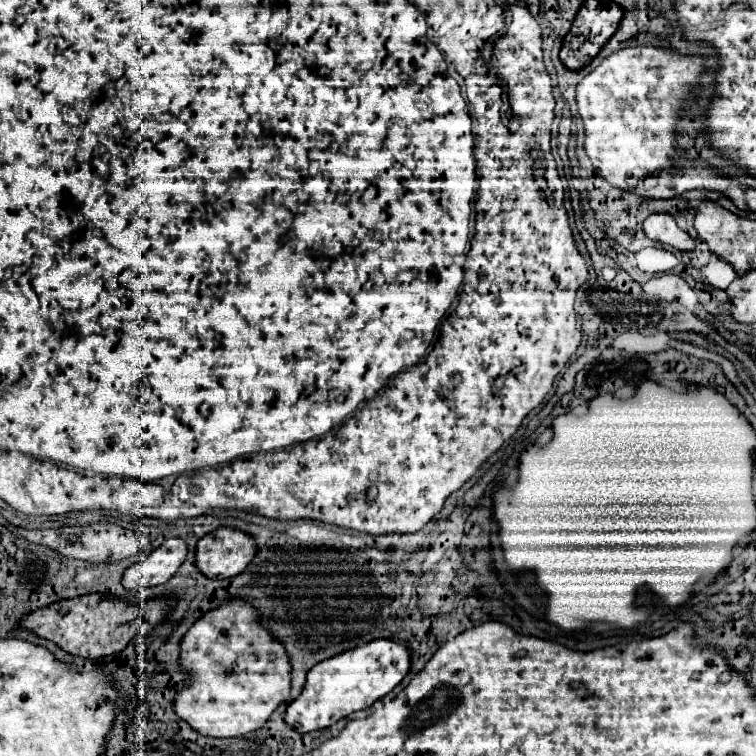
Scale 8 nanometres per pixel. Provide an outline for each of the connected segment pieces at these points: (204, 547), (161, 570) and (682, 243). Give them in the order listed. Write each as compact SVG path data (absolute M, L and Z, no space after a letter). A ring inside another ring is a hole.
M218 527L196 545L196 565L210 579L226 579L242 573L256 555L256 539L232 527Z
M182 537L166 539L144 561L126 569L122 583L132 591L166 583L182 565L182 561L186 559L186 553L188 553L188 545Z
M652 213L644 221L644 233L650 239L658 239L680 251L690 251L696 245L694 239L676 225L674 215L670 215L670 213Z

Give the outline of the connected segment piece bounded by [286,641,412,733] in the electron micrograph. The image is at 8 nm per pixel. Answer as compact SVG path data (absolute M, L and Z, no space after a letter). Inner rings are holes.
M370 641L370 645L360 645L358 649L334 655L310 669L302 695L286 709L286 723L300 733L308 733L326 729L354 711L368 709L408 675L410 663L410 649L400 641Z

